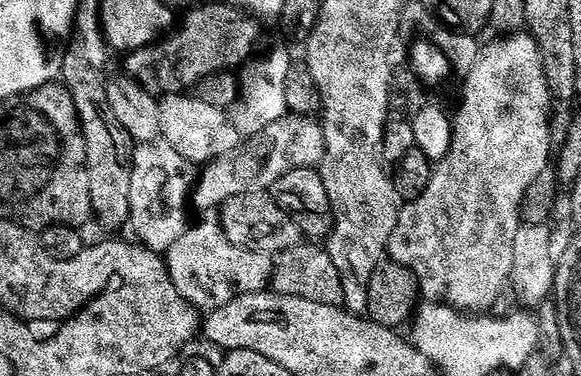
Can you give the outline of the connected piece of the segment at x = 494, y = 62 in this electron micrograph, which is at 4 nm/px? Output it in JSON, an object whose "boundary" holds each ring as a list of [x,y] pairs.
{"boundary":[[[505,34],[500,38],[493,38],[489,45],[480,53],[476,53],[472,64],[467,68],[469,77],[465,80],[465,89],[461,92],[461,105],[457,108],[457,116],[452,117],[453,121],[453,148],[447,158],[440,161],[434,167],[433,176],[425,188],[422,196],[415,200],[410,200],[402,207],[395,230],[389,239],[388,259],[399,266],[407,266],[421,284],[421,291],[426,297],[432,298],[437,302],[444,302],[452,308],[460,310],[466,314],[485,314],[490,311],[495,302],[496,295],[510,283],[509,275],[514,261],[515,236],[522,228],[521,203],[535,178],[543,174],[551,164],[551,157],[555,152],[555,140],[553,144],[553,132],[549,129],[549,111],[555,105],[555,97],[549,90],[547,74],[543,66],[543,58],[539,46],[528,34]]]}

